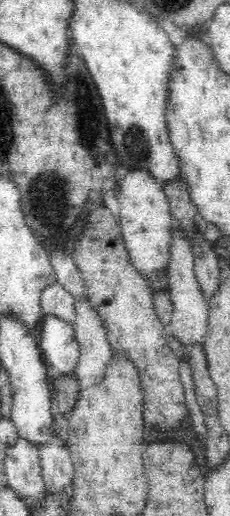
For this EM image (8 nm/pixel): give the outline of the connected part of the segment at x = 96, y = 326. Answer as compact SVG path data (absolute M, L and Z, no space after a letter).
M86 295L73 297L73 305L74 318L70 323L80 347L80 356L74 373L81 384L89 383L90 380L99 379L103 375L111 346L104 323Z

